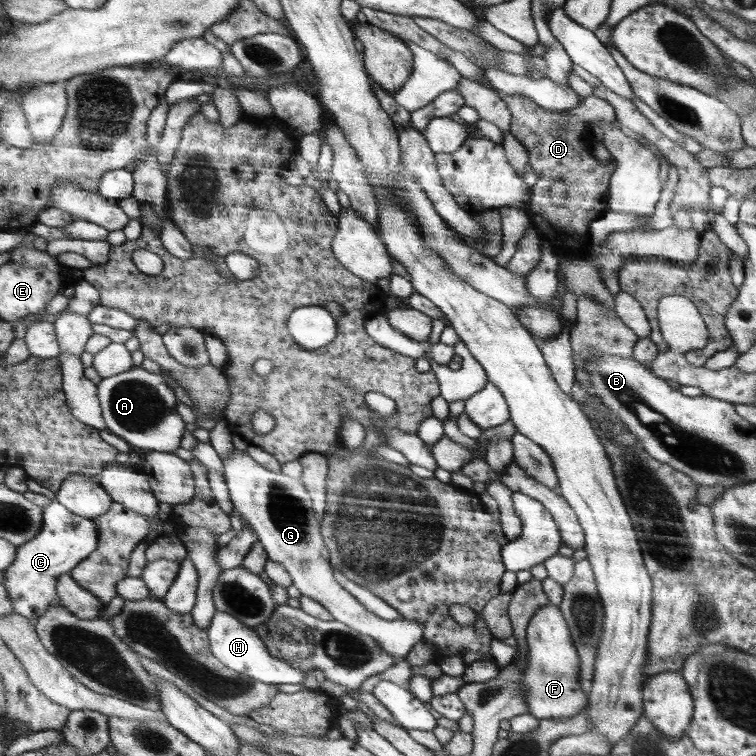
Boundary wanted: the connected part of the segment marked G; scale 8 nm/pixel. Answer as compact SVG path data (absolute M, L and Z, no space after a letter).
M238 451L222 459L223 476L236 509L255 530L267 558L282 565L302 595L316 600L330 612L334 620L346 624L363 635L372 637L395 662L404 661L412 647L423 640L420 621L398 618L384 620L356 600L335 578L329 560L322 558L324 539L321 523L316 520L313 504L299 477L284 472L270 472L257 464L247 452Z

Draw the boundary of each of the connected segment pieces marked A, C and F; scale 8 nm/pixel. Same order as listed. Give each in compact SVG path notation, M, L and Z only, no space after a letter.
M140 365L105 378L99 384L99 397L108 429L137 451L174 453L182 448L187 424L178 412L178 398L168 380L163 372L150 372Z
M57 498L45 508L45 527L29 544L19 548L14 565L4 571L5 582L15 600L15 612L27 616L35 625L50 609L63 605L57 584L62 575L70 574L84 563L101 542L99 524L94 519L72 512Z
M548 603L528 622L526 635L529 660L521 676L522 692L526 694L529 713L538 720L565 718L578 714L589 702L589 694L579 684L581 659L573 643L565 617L558 605Z

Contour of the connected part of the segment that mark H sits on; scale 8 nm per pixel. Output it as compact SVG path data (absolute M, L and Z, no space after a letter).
M216 611L211 623L206 628L206 632L209 635L213 655L222 664L237 673L242 673L255 681L266 684L298 684L307 677L288 661L271 654L264 640L258 636L258 632L230 613Z

